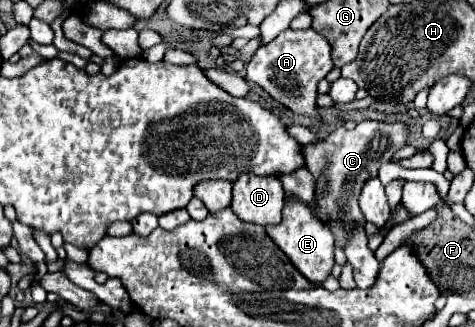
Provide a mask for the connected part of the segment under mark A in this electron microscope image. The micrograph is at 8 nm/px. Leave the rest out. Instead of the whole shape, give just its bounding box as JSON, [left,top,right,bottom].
[246,30,334,116]

